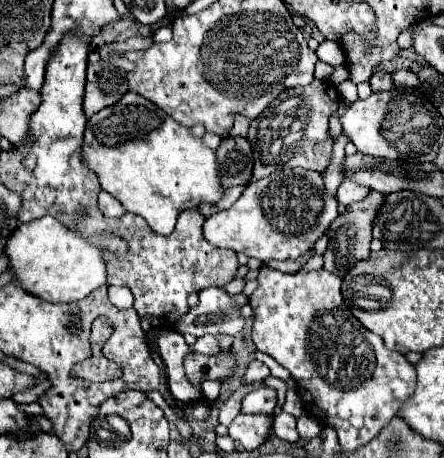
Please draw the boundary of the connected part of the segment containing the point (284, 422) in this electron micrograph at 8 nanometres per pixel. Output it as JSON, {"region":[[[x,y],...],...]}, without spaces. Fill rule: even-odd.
{"region":[[[280,412],[278,416],[274,416],[274,426],[272,426],[274,434],[286,442],[298,442],[298,430],[296,430],[296,418],[292,414]]]}

